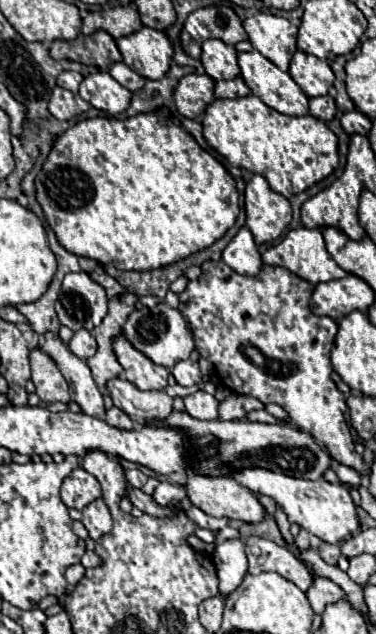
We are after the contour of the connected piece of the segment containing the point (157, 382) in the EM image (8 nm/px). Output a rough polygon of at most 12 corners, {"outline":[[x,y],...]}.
{"outline":[[120,335],[114,351],[140,391],[164,391],[168,369],[154,365]]}

